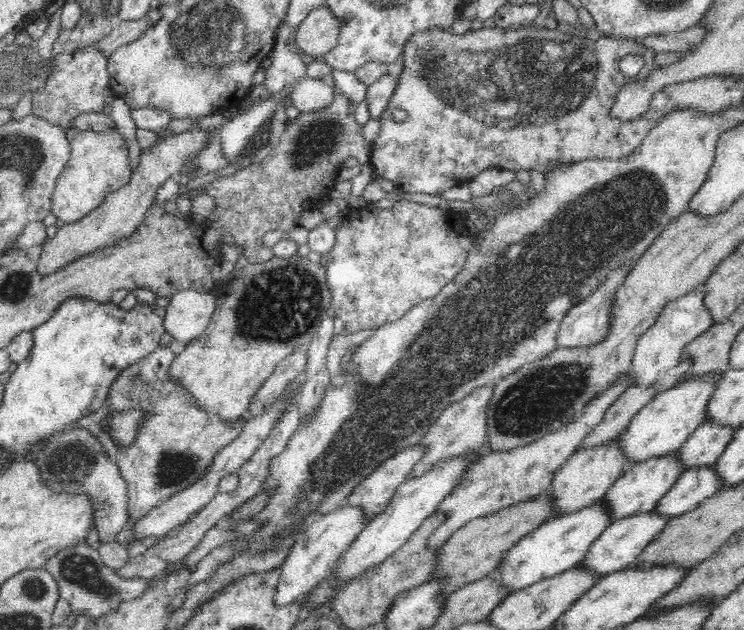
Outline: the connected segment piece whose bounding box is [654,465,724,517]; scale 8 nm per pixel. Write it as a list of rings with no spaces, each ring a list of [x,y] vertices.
[[[715,466],[686,469],[674,484],[674,488],[657,502],[654,509],[666,517],[681,516],[694,510],[703,500],[714,496],[723,488],[723,479],[715,473]]]

